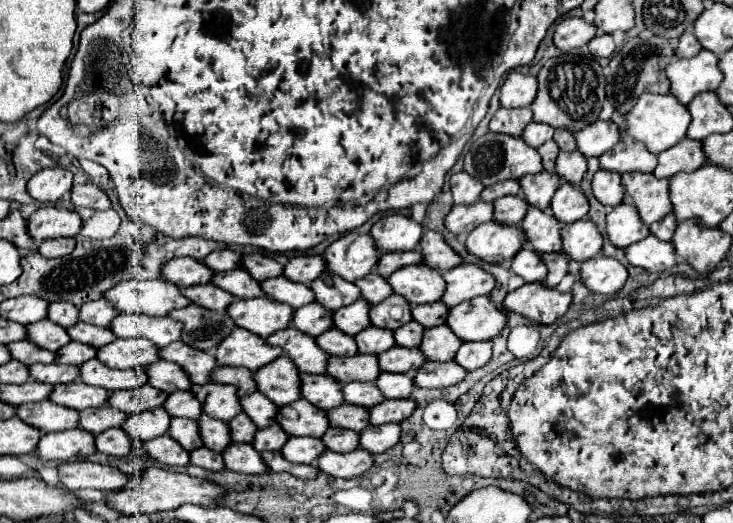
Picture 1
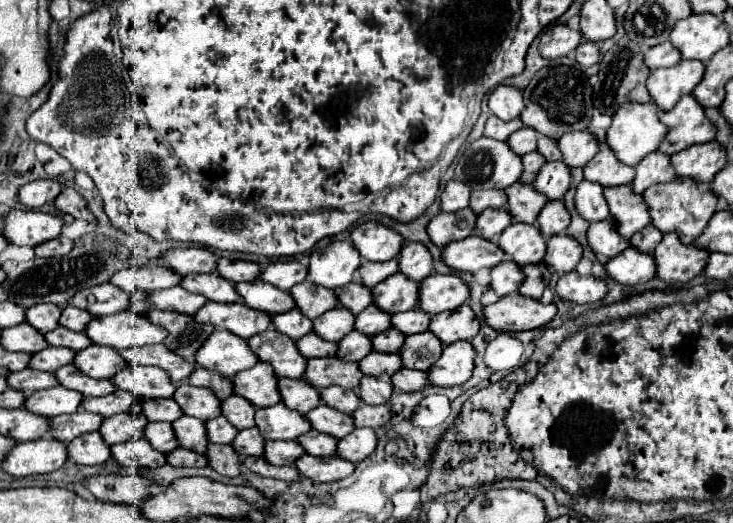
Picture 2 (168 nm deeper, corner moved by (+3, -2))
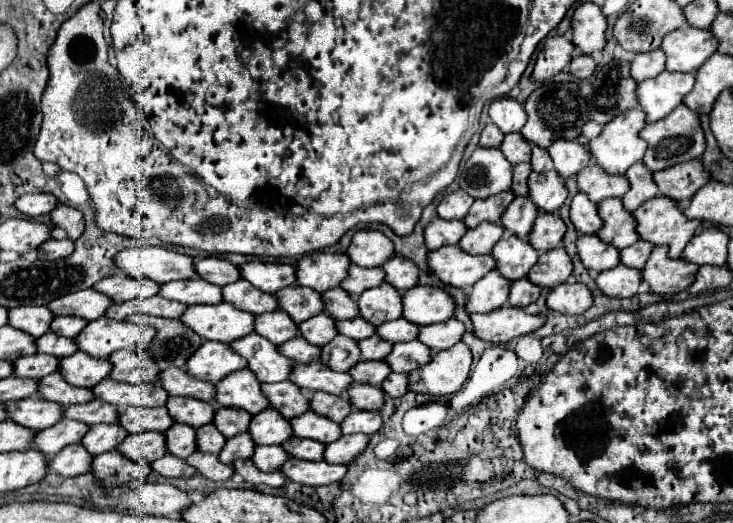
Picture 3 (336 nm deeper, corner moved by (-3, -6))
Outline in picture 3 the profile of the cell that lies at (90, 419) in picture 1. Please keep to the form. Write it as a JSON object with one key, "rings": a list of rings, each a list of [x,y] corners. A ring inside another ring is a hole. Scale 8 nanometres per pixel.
{"rings":[[[61,420],[37,434],[35,448],[47,456],[55,456],[55,452],[61,452],[67,444],[83,440],[83,432],[87,432],[87,428],[87,424],[79,424],[75,420]]]}

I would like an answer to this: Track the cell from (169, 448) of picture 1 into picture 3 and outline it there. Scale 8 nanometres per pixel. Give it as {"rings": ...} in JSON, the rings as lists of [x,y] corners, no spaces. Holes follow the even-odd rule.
{"rings":[[[117,450],[99,454],[93,458],[93,474],[105,486],[119,486],[131,480],[139,480],[141,472],[149,474],[151,472],[149,464],[127,460],[127,456],[121,456],[121,452]]]}

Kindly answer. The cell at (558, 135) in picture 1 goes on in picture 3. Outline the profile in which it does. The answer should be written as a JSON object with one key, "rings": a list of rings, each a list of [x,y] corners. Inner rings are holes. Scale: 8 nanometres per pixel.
{"rings":[[[533,146],[533,156],[531,156],[531,166],[535,172],[549,172],[553,170],[553,160],[545,148]]]}

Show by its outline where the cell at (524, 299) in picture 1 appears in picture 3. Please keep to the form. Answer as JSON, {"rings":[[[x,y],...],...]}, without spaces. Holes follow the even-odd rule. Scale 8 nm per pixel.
{"rings":[[[501,306],[495,312],[485,314],[471,314],[475,334],[493,344],[507,344],[513,338],[525,336],[529,332],[539,330],[545,318],[539,314],[529,314],[523,308],[515,306]]]}

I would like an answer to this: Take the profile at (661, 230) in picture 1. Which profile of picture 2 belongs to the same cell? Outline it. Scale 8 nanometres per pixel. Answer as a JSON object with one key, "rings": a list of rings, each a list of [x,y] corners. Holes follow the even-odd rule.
{"rings":[[[651,224],[645,226],[641,232],[637,232],[631,238],[631,248],[641,248],[641,252],[653,252],[653,248],[661,242],[661,232],[657,232],[657,228],[653,228]]]}

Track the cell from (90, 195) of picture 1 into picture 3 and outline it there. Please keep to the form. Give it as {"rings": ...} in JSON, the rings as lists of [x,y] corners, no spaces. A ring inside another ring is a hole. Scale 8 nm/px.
{"rings":[[[57,204],[55,210],[51,212],[51,222],[59,228],[65,228],[69,232],[71,240],[77,240],[83,234],[83,214],[67,204]]]}

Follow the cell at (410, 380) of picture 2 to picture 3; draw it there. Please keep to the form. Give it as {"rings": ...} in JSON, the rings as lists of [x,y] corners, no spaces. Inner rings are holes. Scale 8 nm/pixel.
{"rings":[[[393,372],[391,376],[387,376],[387,380],[383,382],[381,388],[383,388],[383,390],[387,392],[387,396],[391,396],[391,398],[405,396],[405,394],[407,394],[407,374],[397,374],[397,372]]]}

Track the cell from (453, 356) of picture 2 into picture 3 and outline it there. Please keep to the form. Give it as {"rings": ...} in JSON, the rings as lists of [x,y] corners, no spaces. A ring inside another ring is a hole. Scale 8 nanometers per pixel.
{"rings":[[[459,342],[449,350],[441,350],[425,366],[409,374],[409,390],[423,394],[455,394],[469,376],[473,354],[467,344]]]}

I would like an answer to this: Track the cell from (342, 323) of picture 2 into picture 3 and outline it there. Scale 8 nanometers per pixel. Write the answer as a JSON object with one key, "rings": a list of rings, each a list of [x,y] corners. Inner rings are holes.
{"rings":[[[321,312],[321,314],[301,322],[299,332],[307,342],[311,342],[315,346],[323,346],[323,344],[327,344],[327,340],[333,340],[339,334],[339,332],[335,332],[335,320],[331,320],[331,316],[327,316],[327,312]]]}

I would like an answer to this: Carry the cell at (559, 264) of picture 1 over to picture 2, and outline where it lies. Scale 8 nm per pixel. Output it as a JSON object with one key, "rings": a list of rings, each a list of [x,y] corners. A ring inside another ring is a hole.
{"rings":[[[531,264],[531,266],[521,268],[521,272],[525,274],[525,280],[519,286],[519,292],[527,298],[539,298],[545,286],[549,284],[549,278],[551,278],[549,268],[545,268],[543,264]]]}

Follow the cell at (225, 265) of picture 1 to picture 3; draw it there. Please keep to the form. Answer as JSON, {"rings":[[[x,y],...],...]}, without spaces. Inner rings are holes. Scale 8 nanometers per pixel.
{"rings":[[[137,246],[127,248],[115,256],[115,264],[129,276],[155,280],[159,284],[171,280],[197,278],[195,258],[161,248],[161,246]]]}

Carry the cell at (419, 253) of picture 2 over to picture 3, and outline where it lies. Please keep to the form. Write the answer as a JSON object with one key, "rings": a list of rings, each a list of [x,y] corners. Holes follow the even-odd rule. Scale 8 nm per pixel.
{"rings":[[[393,256],[381,268],[385,270],[385,280],[401,292],[407,288],[413,288],[417,284],[419,268],[415,268],[415,264],[411,264],[411,260],[403,260],[403,256]]]}

